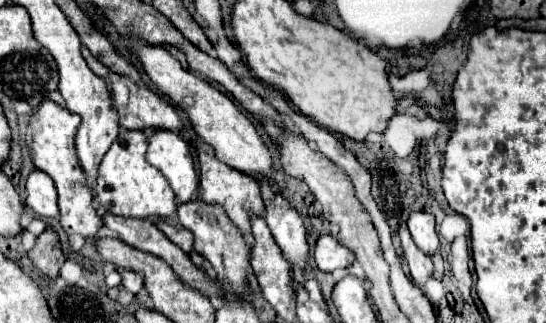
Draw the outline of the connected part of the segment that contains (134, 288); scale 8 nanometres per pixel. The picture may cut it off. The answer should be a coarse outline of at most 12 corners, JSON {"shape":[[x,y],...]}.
{"shape":[[122,270],[122,286],[138,294],[144,278],[138,272]]}

